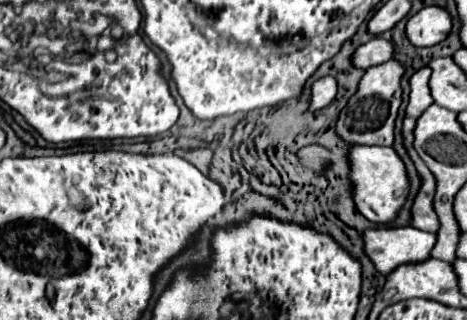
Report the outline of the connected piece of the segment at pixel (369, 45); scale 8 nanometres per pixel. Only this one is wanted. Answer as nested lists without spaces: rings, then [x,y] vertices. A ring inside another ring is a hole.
[[[372,38],[370,42],[366,42],[364,46],[360,46],[354,56],[352,56],[352,62],[356,68],[370,68],[370,66],[376,66],[376,64],[384,64],[386,60],[392,60],[392,50],[394,46],[390,44],[390,40],[386,38]]]

